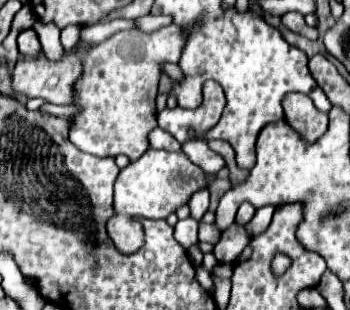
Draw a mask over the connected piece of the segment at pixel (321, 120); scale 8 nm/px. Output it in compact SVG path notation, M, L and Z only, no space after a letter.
M288 93L282 101L286 121L302 133L304 139L312 141L326 133L328 129L328 115L320 113L312 101L302 93Z

